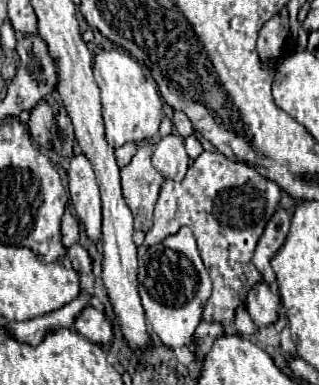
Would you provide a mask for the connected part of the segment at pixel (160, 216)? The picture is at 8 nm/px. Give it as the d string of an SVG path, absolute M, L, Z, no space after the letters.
M204 151L194 159L186 177L176 183L166 179L154 209L154 225L146 233L146 245L158 245L166 237L178 233L180 227L190 227L206 269L210 271L214 289L204 307L206 323L228 327L234 323L236 309L246 307L246 297L252 287L262 283L262 275L252 265L256 243L280 201L280 189L274 181L262 177L254 167L242 161L228 161L222 153Z

